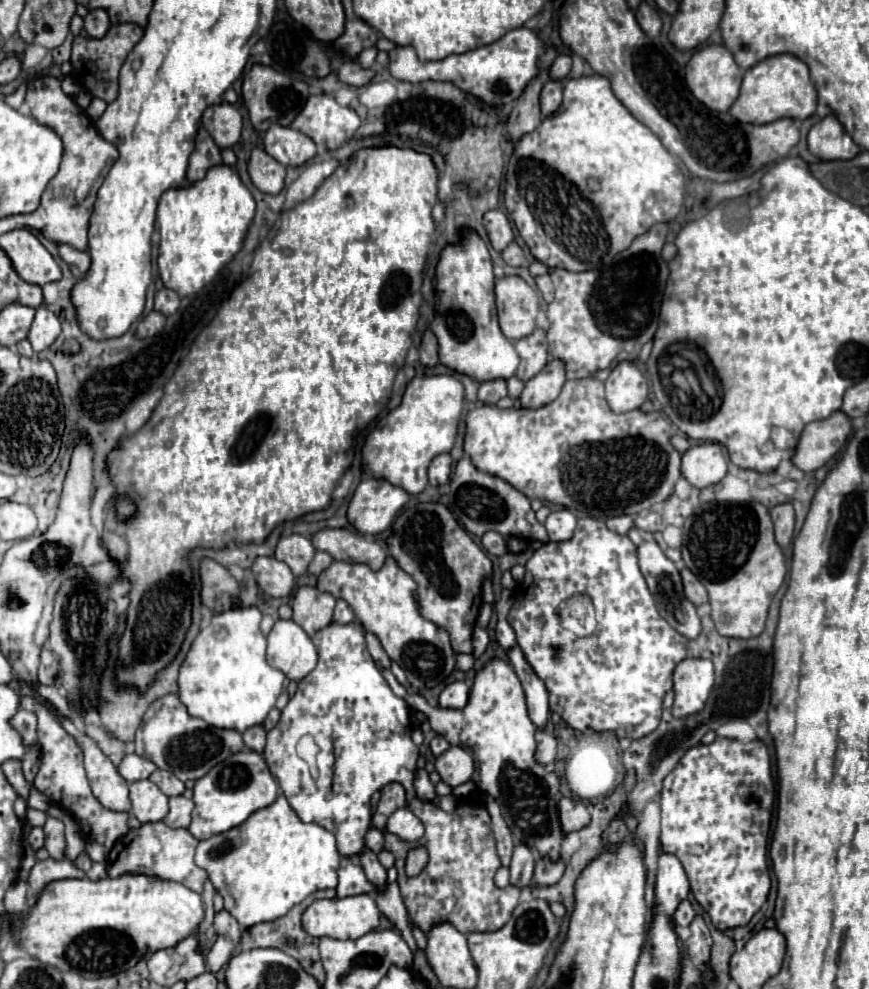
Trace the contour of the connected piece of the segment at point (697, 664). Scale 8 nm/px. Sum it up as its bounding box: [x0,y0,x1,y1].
[674,658,714,718]

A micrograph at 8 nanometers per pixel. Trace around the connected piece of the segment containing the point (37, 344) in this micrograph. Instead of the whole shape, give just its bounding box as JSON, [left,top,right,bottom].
[28,306,60,352]

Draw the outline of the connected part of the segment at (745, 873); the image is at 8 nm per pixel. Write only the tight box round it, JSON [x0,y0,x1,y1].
[662,738,774,930]

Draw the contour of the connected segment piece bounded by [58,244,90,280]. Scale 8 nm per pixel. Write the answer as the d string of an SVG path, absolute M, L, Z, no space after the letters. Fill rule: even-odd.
M62 244L60 250L58 250L58 254L70 266L72 274L78 280L82 280L86 276L86 272L90 270L90 254L88 252L80 252L80 250L76 250L76 248L68 246L68 244Z

